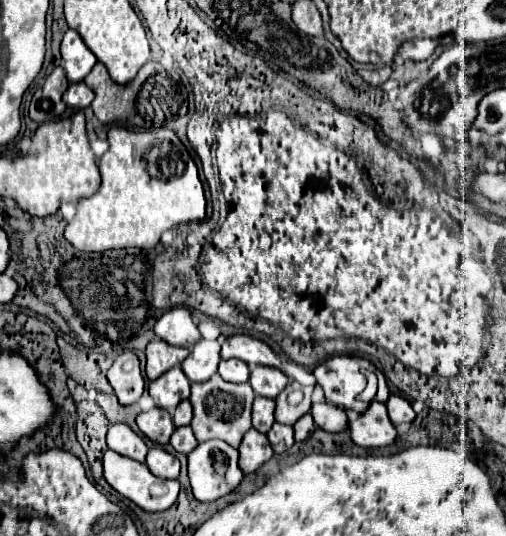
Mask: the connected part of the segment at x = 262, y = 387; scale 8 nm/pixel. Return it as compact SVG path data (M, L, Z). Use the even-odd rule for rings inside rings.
M256 365L250 371L250 385L256 395L276 399L278 393L282 393L282 389L288 385L288 377L274 367Z

